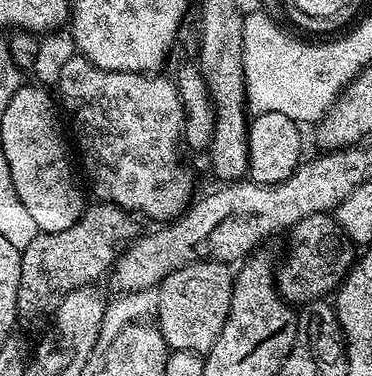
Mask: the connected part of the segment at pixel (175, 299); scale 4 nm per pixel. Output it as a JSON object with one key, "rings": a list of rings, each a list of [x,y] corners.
{"rings":[[[205,259],[203,263],[189,263],[176,269],[158,284],[156,326],[170,351],[205,353],[212,349],[228,317],[234,276],[235,272],[227,264]]]}

